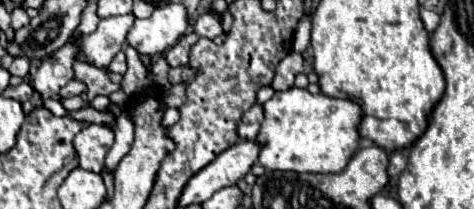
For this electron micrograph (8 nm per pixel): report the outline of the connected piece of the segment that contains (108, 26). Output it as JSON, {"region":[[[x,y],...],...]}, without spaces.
{"region":[[[110,16],[102,18],[92,34],[80,36],[80,48],[76,58],[84,58],[88,64],[108,70],[112,58],[126,44],[126,34],[130,32],[134,16]]]}

